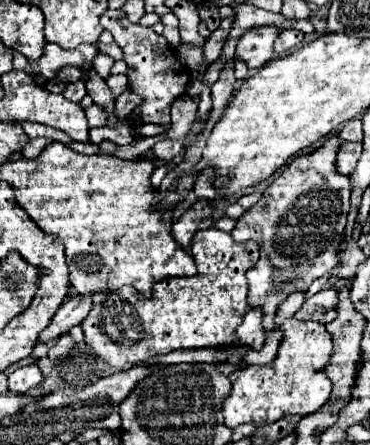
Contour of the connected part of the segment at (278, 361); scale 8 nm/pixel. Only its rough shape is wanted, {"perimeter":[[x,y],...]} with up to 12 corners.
{"perimeter":[[287,319],[273,365],[239,367],[229,429],[309,415],[329,401],[331,335]]}

